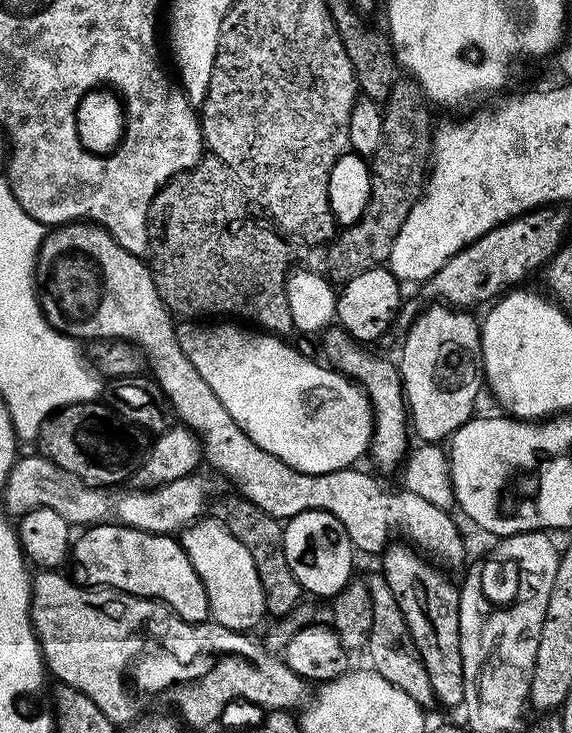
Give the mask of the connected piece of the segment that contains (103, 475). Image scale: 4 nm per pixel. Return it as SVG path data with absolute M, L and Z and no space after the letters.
M101 402L67 404L48 417L40 428L39 451L50 462L62 466L74 478L92 488L120 486L123 480L131 481L134 470L144 462L150 447L150 436L139 425L125 418L119 411L107 408Z

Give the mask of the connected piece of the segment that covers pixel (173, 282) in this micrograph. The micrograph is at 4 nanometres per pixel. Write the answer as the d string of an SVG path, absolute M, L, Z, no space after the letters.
M211 154L205 155L192 168L185 172L178 172L170 177L167 182L160 187L159 192L152 197L152 203L148 206L148 219L146 221L146 263L152 270L152 277L156 283L156 288L160 292L160 297L164 299L164 304L169 312L180 318L239 318L241 321L253 320L257 329L269 334L288 334L293 331L292 319L290 318L290 306L288 305L288 289L286 281L290 275L292 264L292 248L287 239L275 227L267 223L259 224L254 217L248 216L249 205L245 197L238 194L238 188L230 179L219 158Z

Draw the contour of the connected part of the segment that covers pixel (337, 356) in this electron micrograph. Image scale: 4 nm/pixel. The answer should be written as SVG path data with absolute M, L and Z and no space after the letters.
M332 326L323 333L324 348L322 344L322 356L335 371L341 372L349 380L355 380L367 394L369 402L372 403L372 442L370 445L370 457L384 472L392 472L403 465L409 451L408 436L410 437L410 421L408 419L408 404L404 401L404 384L400 380L400 370L395 363L392 364L384 356L371 352L371 347L365 346L348 333L345 328Z

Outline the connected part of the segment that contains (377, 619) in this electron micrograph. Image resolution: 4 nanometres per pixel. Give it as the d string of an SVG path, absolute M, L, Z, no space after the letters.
M382 574L367 577L370 598L374 606L374 623L370 629L370 638L366 655L372 659L371 671L382 674L386 682L398 686L418 702L418 706L425 710L437 707L438 701L434 694L434 686L430 686L430 678L426 675L426 666L422 666L422 654L418 654L418 646L414 646L414 638L410 638L410 630L406 626L406 618L402 618L402 609L398 602L394 602L394 594Z

